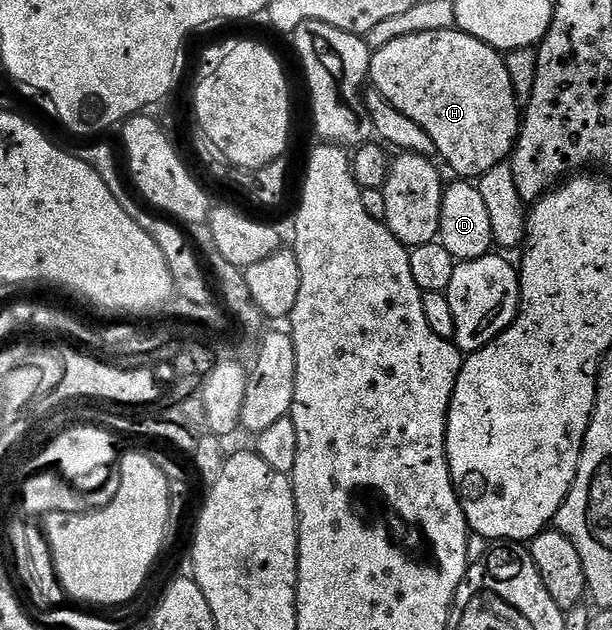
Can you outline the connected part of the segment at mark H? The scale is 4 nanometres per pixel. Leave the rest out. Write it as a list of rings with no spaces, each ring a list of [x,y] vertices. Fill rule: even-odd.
[[[447,29],[446,31],[422,31],[418,35],[402,35],[402,39],[394,39],[394,43],[386,43],[386,47],[375,50],[372,54],[372,62],[368,68],[368,76],[375,92],[380,93],[391,105],[398,107],[406,119],[414,119],[430,139],[434,139],[434,147],[439,160],[449,165],[460,179],[479,179],[486,171],[505,164],[511,158],[512,150],[516,148],[516,138],[520,136],[520,122],[522,120],[522,105],[516,99],[514,83],[510,83],[510,71],[506,71],[504,62],[505,54],[499,49],[482,43],[482,39],[474,39],[474,35],[466,35],[461,29]]]

